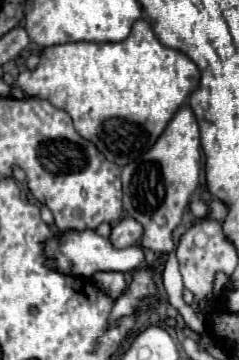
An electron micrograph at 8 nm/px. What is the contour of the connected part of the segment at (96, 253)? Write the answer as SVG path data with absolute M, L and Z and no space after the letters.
M94 230L84 232L68 232L62 238L50 240L46 246L46 254L50 258L50 266L56 266L60 272L90 278L100 270L114 270L114 272L134 272L144 266L144 250L140 246L128 246L118 250L108 238L102 238Z

